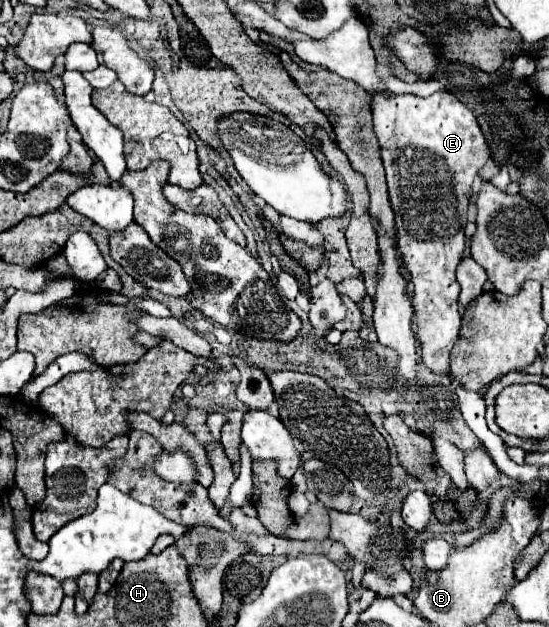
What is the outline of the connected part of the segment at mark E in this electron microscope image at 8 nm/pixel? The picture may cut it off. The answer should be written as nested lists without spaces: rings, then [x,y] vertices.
[[[439,91],[431,97],[417,95],[373,95],[373,123],[381,147],[381,159],[387,173],[389,199],[395,213],[395,241],[399,257],[411,275],[413,283],[413,325],[421,341],[423,363],[433,373],[449,373],[449,353],[459,337],[459,283],[455,269],[463,259],[465,249],[465,223],[469,209],[469,189],[477,171],[491,157],[489,145],[471,109],[467,109],[453,93]]]

